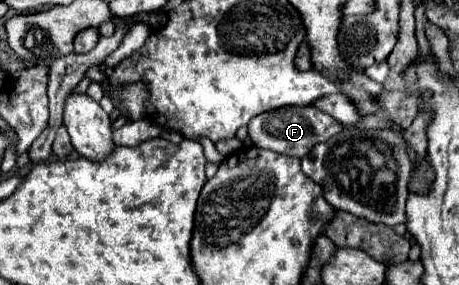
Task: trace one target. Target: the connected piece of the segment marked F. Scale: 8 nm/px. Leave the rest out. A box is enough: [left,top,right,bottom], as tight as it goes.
[247,105,343,159]

